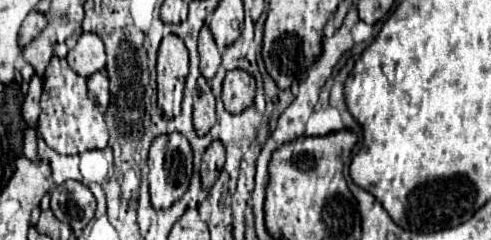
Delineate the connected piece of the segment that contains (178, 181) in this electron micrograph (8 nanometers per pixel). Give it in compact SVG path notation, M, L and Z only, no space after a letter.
M169 133L169 135L159 135L149 149L149 193L151 193L151 203L155 209L169 207L177 199L183 197L183 193L189 187L191 179L191 167L193 167L193 151L185 135L181 133Z

